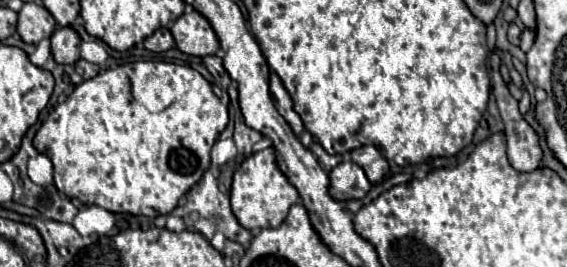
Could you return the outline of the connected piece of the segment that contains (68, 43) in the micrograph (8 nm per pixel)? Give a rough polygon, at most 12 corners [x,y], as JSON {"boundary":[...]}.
{"boundary":[[73,27],[51,35],[51,55],[61,65],[79,61],[81,37]]}

